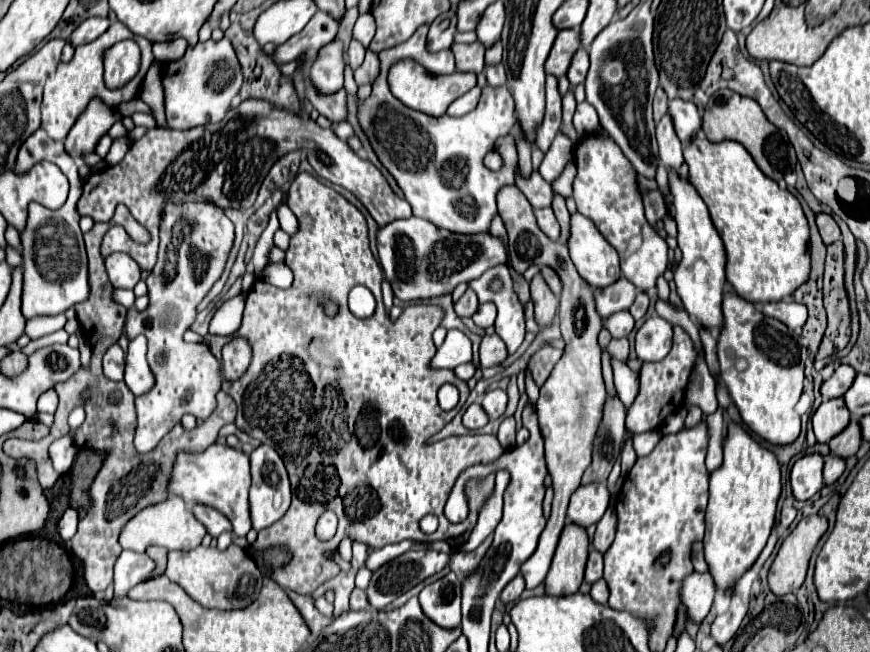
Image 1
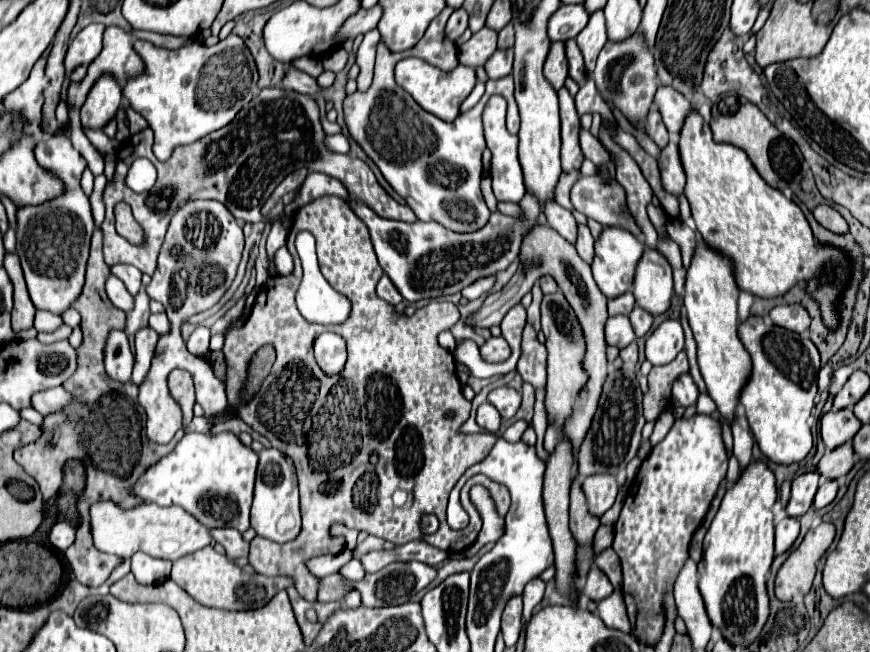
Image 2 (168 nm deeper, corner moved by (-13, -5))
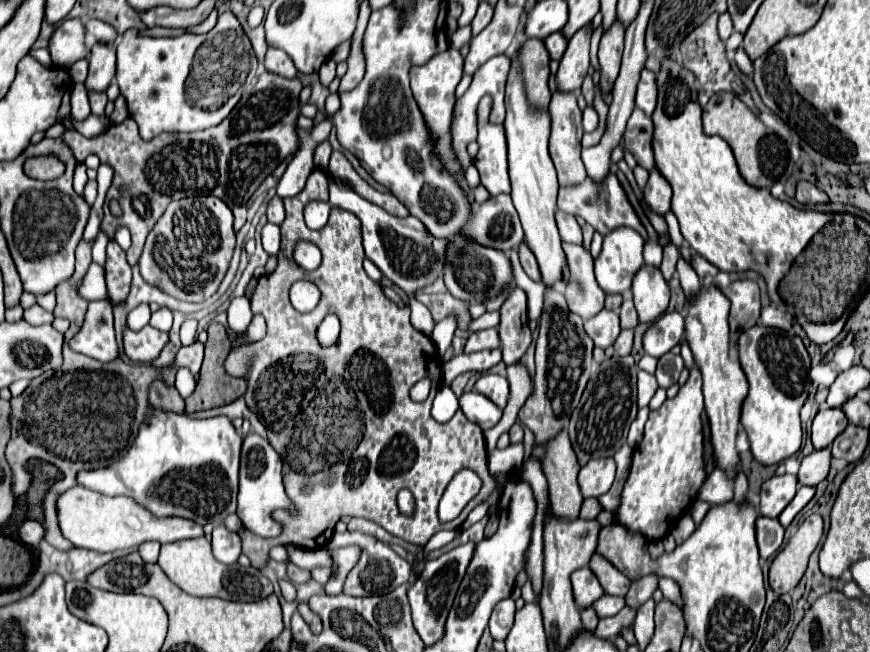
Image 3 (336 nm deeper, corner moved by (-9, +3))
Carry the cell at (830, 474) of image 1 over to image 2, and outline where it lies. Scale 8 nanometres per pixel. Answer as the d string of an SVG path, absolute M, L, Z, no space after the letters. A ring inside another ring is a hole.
M822 480L818 492L816 492L816 498L814 498L814 506L816 508L824 508L828 506L838 494L838 482L836 480Z

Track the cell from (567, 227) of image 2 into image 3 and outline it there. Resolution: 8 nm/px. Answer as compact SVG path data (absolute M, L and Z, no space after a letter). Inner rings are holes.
M556 212L556 224L560 230L560 236L568 244L582 244L582 230L580 224L574 220L574 216L566 216L564 212Z

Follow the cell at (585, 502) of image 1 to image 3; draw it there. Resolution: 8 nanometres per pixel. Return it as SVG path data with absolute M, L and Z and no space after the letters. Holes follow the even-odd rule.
M594 458L580 468L578 486L584 498L598 498L606 494L614 482L616 464L612 458Z

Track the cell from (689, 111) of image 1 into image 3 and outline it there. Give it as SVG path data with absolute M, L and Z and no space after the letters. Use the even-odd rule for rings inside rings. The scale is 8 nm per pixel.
M642 70L640 72L640 80L638 80L638 88L636 88L636 108L640 108L642 112L646 112L646 116L650 116L650 112L654 112L654 100L656 100L656 84L654 84L654 72L650 70Z

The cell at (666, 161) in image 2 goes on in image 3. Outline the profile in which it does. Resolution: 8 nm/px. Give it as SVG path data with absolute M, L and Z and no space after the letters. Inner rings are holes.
M654 168L644 188L646 204L650 206L652 212L656 212L658 216L664 216L670 210L670 196L672 196L670 184L666 184L666 180L662 180L662 174Z

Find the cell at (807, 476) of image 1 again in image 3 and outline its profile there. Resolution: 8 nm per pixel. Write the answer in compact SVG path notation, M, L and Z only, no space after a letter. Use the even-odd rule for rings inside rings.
M790 474L772 476L766 482L762 482L760 504L758 504L760 516L776 518L782 512L782 508L786 508L786 504L790 504L796 490L798 490L796 476L790 476Z

